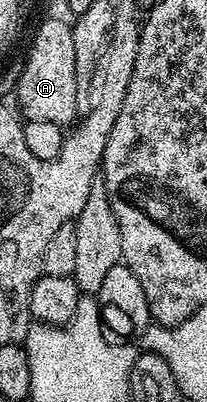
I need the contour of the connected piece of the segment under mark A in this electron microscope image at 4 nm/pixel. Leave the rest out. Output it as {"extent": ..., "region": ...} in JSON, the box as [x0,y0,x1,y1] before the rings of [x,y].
{"extent":[16,21,79,127],"region":[[[59,21],[43,25],[41,33],[30,42],[26,64],[23,67],[26,76],[21,76],[16,81],[19,105],[17,108],[20,113],[22,108],[21,116],[26,121],[43,121],[66,127],[79,116],[75,59],[72,25],[62,25]]]}

